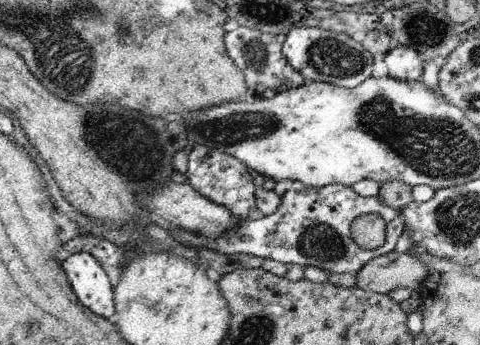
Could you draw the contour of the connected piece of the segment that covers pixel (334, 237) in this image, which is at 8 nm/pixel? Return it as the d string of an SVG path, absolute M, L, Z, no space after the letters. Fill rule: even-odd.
M294 181L282 196L278 209L270 215L259 215L241 220L230 235L212 239L197 233L166 225L164 227L173 240L189 247L207 247L223 255L246 254L273 259L282 263L299 264L304 268L317 267L328 273L355 274L372 258L393 252L399 236L404 232L404 220L400 212L381 202L378 197L364 197L352 187L344 184L330 184L315 188ZM380 214L386 224L385 242L376 249L366 251L353 242L351 223L358 216Z

